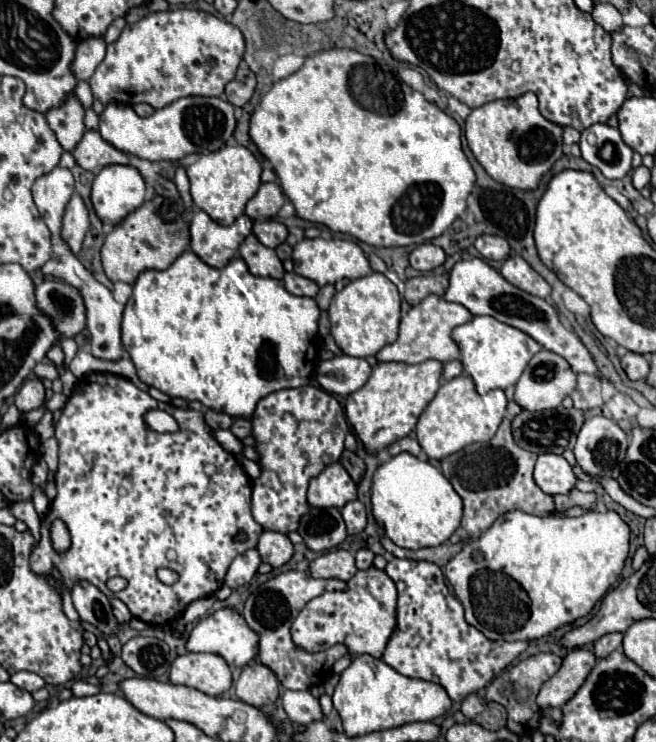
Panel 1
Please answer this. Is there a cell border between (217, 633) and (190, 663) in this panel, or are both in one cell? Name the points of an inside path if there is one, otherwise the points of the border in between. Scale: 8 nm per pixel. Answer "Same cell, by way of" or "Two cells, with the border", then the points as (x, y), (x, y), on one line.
Two cells, with the border (189, 652), (217, 653), (226, 660), (226, 663), (228, 663), (228, 665), (233, 670)

